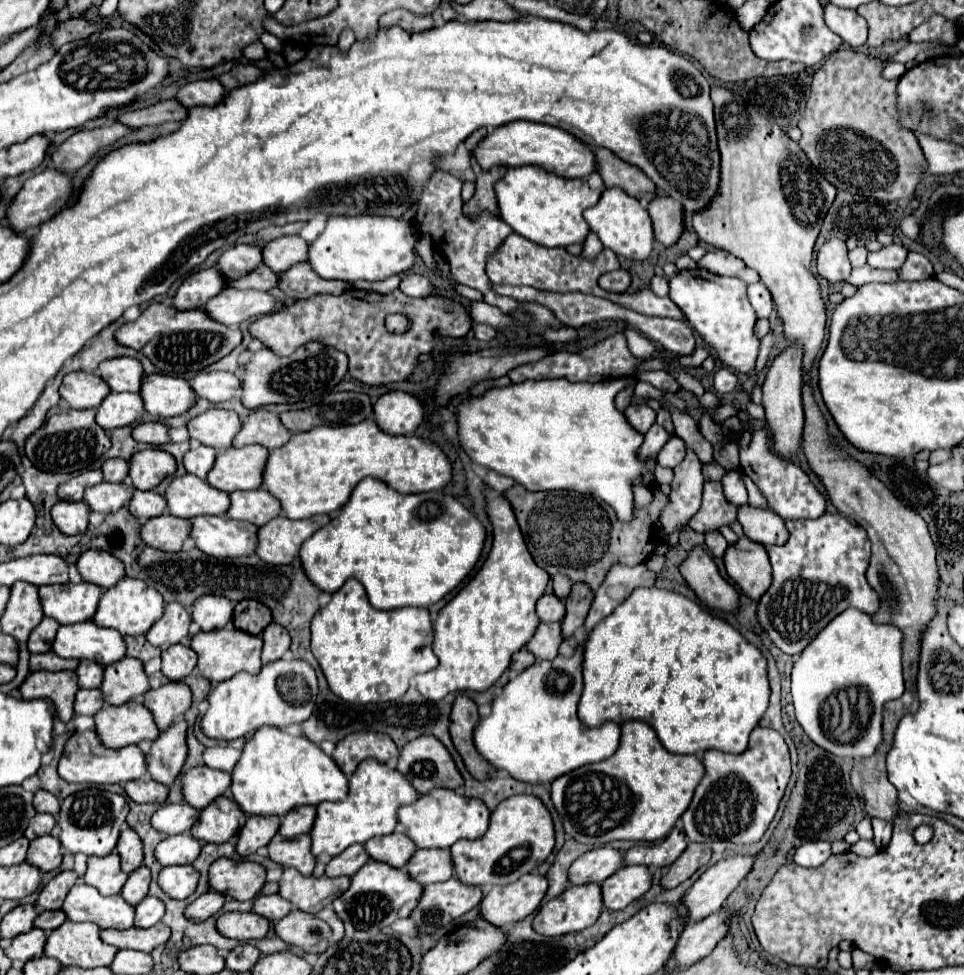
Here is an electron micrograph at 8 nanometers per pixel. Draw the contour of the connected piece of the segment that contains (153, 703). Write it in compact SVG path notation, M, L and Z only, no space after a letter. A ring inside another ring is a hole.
M168 682L144 694L144 706L152 712L156 726L164 732L168 726L184 716L192 704L192 690L184 682Z

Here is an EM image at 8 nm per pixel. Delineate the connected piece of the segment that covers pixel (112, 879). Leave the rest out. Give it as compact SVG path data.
M112 852L108 856L90 856L88 858L88 870L84 874L84 882L98 888L100 894L110 896L118 894L122 886L126 884L128 874L120 868L120 854Z

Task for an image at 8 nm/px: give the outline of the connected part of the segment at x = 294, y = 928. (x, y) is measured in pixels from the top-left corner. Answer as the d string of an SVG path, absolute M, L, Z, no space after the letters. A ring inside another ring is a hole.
M328 906L318 914L306 914L302 910L292 910L274 926L276 934L304 952L324 952L328 946L340 942L344 936L344 924L336 912Z

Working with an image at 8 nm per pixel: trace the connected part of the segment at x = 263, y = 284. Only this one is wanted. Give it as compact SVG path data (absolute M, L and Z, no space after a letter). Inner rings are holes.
M260 264L252 274L244 276L244 278L240 278L236 282L230 282L228 286L234 286L234 288L254 288L254 290L272 290L274 286L278 286L278 280L280 280L280 274L276 274L268 266Z

